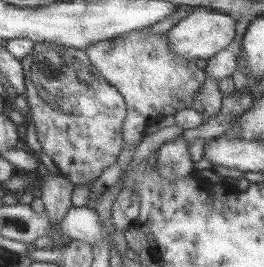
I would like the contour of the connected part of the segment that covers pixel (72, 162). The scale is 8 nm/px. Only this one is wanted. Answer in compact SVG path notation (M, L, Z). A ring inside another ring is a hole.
M38 42L26 57L20 60L25 77L24 95L37 129L37 136L43 150L53 159L61 175L67 175L75 185L95 182L98 176L119 158L123 148L122 124L127 109L122 94L101 76L101 94L111 94L107 112L95 118L75 118L63 112L79 114L77 98L99 88L95 76L98 74L83 49L61 43Z

